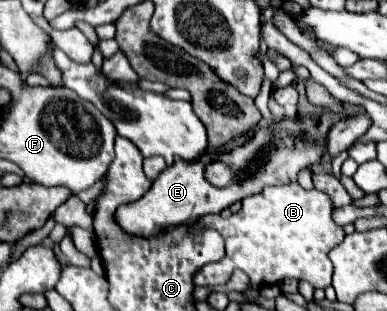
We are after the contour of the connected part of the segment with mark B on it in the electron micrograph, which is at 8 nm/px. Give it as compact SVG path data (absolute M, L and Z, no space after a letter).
M289 184L289 186L269 186L261 194L245 198L241 210L235 212L229 218L221 218L219 214L203 216L199 220L199 226L209 226L209 228L215 228L215 230L223 232L227 254L217 264L207 264L205 268L201 268L195 276L195 284L197 286L223 286L223 284L227 284L233 270L239 268L239 270L249 274L253 286L279 284L287 278L305 280L313 288L331 286L333 266L331 266L331 260L329 260L327 254L329 254L331 248L335 248L345 238L343 226L335 224L331 214L333 214L333 202L325 192L319 192L319 190L309 190L307 192L299 184Z

